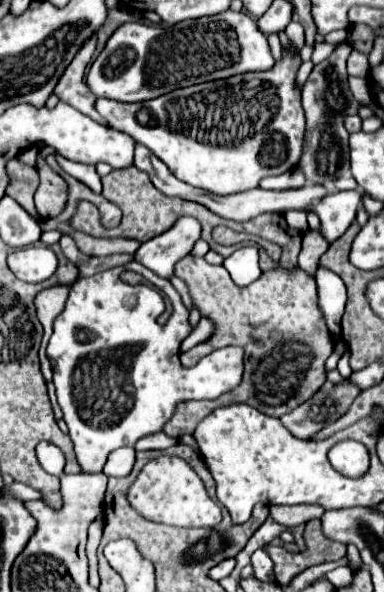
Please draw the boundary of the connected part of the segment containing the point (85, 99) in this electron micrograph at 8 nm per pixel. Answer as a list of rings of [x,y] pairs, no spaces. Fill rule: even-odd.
[[[93,35],[89,41],[85,41],[85,45],[81,47],[81,51],[75,55],[75,59],[71,61],[71,65],[65,69],[63,77],[59,79],[57,87],[55,87],[55,95],[69,103],[71,107],[79,109],[81,113],[85,113],[87,117],[95,119],[101,125],[107,125],[107,121],[103,121],[103,117],[95,111],[95,95],[91,93],[91,89],[87,87],[87,83],[83,81],[83,71],[95,51],[95,43],[97,37]]]

